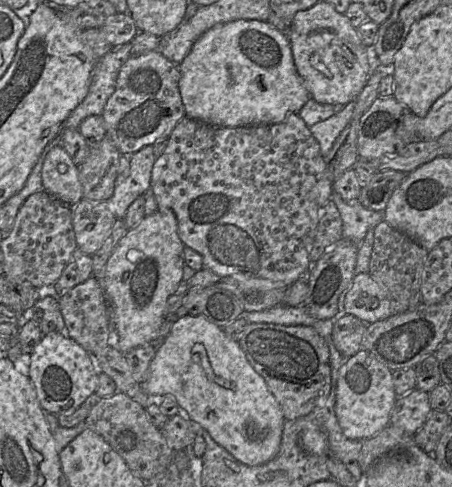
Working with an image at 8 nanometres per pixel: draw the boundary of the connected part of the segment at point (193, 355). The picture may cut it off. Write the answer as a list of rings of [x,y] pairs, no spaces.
[[[188,314],[173,324],[169,334],[157,344],[148,378],[140,384],[152,400],[158,401],[162,396],[174,397],[179,406],[179,415],[186,416],[193,424],[208,431],[217,444],[245,465],[264,464],[279,452],[286,420],[277,400],[263,377],[247,360],[239,341],[229,338],[223,328],[204,316]]]

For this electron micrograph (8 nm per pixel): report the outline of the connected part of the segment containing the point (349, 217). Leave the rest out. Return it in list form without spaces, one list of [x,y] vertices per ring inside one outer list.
[[[332,192],[331,199],[336,204],[343,222],[343,238],[355,243],[358,248],[369,229],[375,228],[384,220],[383,212],[364,207],[359,200],[344,200]]]

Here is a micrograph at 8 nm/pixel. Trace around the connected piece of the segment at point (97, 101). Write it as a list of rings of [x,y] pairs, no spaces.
[[[131,44],[113,47],[96,61],[90,74],[88,92],[84,100],[64,121],[63,128],[79,128],[81,122],[93,115],[101,115],[115,91],[122,65],[131,57]]]

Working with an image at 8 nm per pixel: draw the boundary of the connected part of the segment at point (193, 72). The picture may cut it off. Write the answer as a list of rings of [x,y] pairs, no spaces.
[[[236,20],[212,27],[194,43],[179,70],[179,91],[185,117],[211,126],[232,128],[278,124],[290,114],[297,114],[311,99],[297,72],[288,34],[267,21]]]

